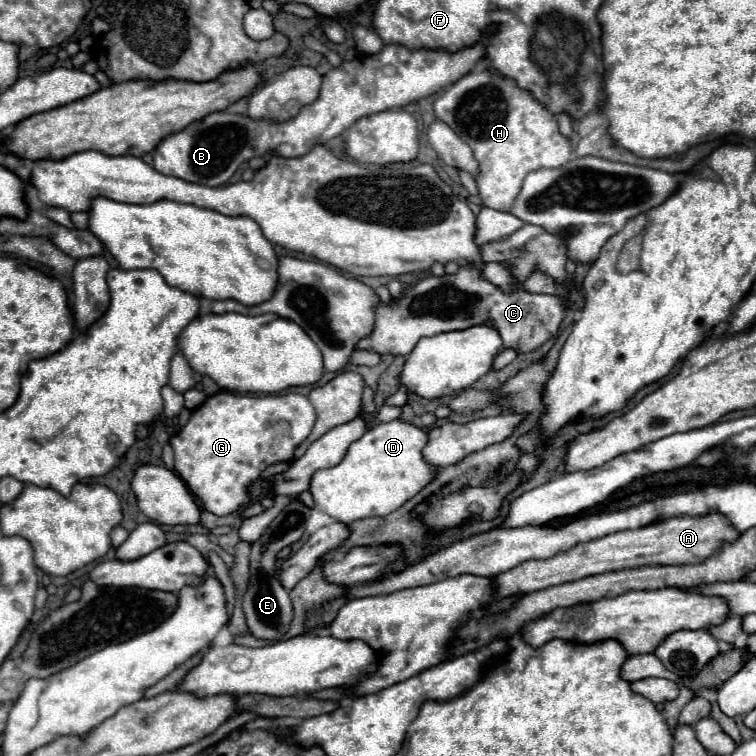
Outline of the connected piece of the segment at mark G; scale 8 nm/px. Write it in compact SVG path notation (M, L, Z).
M221 390L195 408L189 422L171 436L175 472L209 512L227 516L251 502L249 484L267 466L293 460L295 448L309 436L313 420L313 406L297 392L253 396Z

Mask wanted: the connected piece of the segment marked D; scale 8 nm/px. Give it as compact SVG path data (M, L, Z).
M391 420L387 424L369 428L349 446L347 454L337 466L317 470L311 476L309 492L315 500L315 508L327 512L343 524L391 514L411 500L435 476L435 468L429 468L421 456L425 444L427 434L403 420Z

